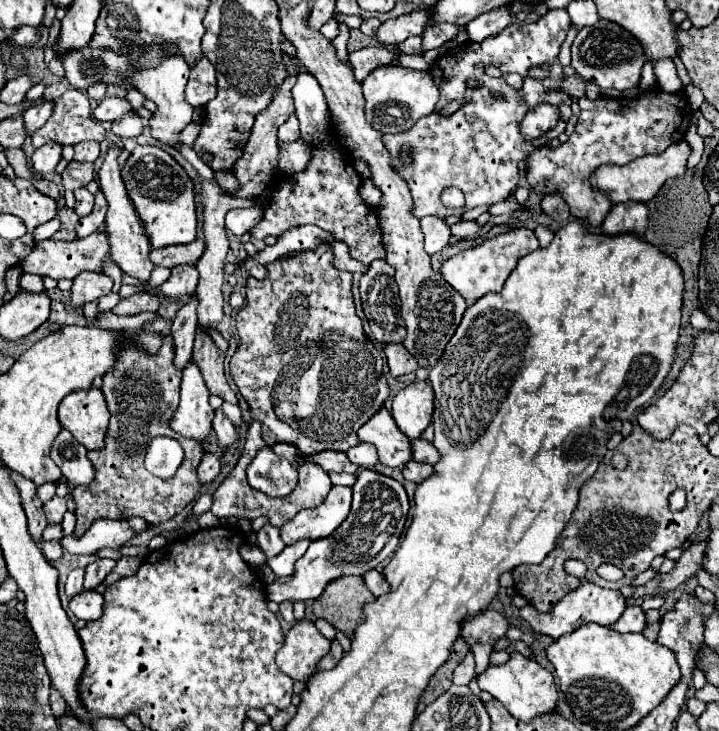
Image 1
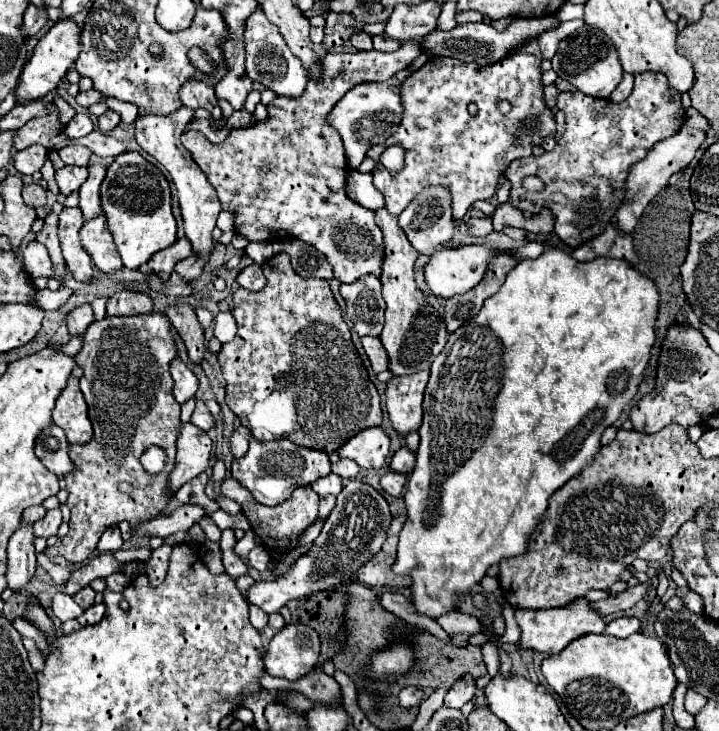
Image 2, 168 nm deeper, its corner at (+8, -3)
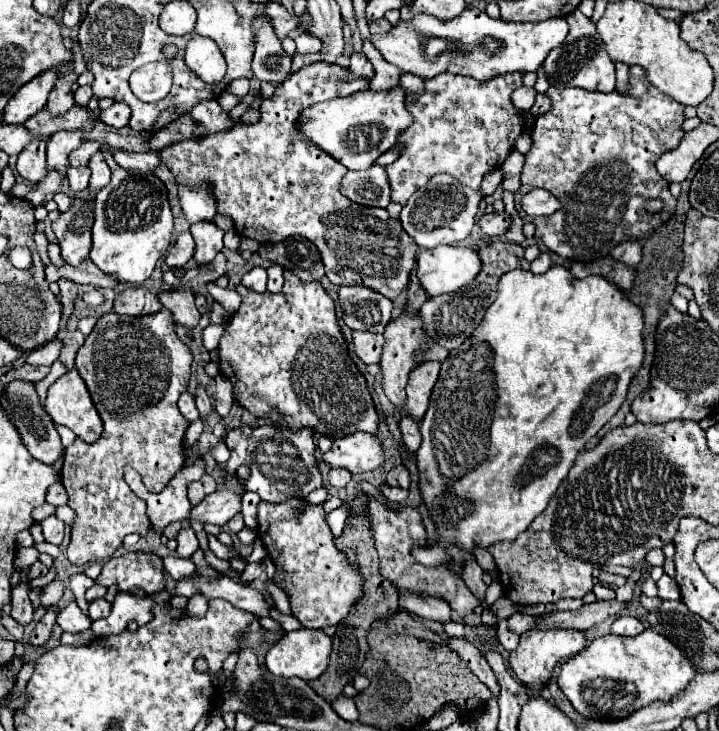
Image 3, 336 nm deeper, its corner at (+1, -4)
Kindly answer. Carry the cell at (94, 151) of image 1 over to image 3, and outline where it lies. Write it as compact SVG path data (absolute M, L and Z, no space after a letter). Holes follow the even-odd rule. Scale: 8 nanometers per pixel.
M82 141L82 145L70 153L70 165L72 165L72 167L88 165L90 157L92 157L96 151L100 151L100 143L98 143L98 141Z

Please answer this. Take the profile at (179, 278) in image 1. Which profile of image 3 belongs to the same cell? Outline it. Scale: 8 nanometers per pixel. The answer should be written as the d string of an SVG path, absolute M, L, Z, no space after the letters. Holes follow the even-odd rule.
M202 221L202 223L190 225L190 233L192 233L194 241L196 241L194 259L200 265L210 263L220 253L220 249L224 247L222 245L224 231L220 227L216 227L212 221Z

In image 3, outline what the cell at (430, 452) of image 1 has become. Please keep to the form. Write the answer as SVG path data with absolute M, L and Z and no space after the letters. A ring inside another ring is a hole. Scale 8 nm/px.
M404 465L394 467L392 471L386 473L386 483L388 483L390 487L402 487L402 489L408 489L408 485L410 485L410 473L408 473L408 469L406 469Z

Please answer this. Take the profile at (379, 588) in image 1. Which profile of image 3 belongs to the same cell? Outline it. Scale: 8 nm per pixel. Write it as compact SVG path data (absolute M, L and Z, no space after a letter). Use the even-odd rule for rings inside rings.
M448 637L446 643L466 661L466 665L470 665L470 669L476 673L476 677L490 689L492 697L498 699L498 695L500 695L500 685L498 685L498 679L496 679L494 671L492 671L490 665L488 665L488 661L484 659L484 655L482 655L472 643L468 643L468 641L464 641L464 639Z

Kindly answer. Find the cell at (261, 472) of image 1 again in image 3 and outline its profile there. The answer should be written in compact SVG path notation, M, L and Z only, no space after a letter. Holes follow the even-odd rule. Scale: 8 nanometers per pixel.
M262 425L262 427L238 427L230 429L224 443L230 449L230 459L220 465L228 475L236 475L240 465L250 467L250 475L244 481L246 491L254 491L262 501L284 503L288 499L304 499L314 489L322 485L322 475L318 471L318 461L314 457L314 439L312 429L292 431L286 427Z

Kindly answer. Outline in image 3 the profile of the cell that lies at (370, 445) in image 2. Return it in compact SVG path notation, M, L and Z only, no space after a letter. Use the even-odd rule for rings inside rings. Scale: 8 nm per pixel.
M352 433L332 443L330 451L322 455L328 467L348 469L350 473L372 471L384 461L382 445L370 433Z

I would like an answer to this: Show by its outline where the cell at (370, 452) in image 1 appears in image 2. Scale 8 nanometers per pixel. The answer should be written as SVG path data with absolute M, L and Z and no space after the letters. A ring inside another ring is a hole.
M341 458L339 462L335 462L333 466L331 466L331 470L335 472L335 474L339 474L341 478L355 478L357 474L359 474L359 464L355 462L355 460L349 460L349 458Z

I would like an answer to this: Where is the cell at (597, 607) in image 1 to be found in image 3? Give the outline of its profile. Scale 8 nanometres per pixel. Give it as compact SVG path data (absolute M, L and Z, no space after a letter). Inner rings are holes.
M530 629L520 635L520 645L508 655L508 669L516 675L516 679L532 689L536 695L550 683L554 667L558 661L566 657L574 657L584 649L584 633L582 631L566 631L566 629L552 629L552 631L540 631L540 629Z

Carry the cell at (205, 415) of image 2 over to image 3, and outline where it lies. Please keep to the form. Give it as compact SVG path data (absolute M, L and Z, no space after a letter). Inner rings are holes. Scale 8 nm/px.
M202 385L196 387L194 399L196 399L196 407L198 407L200 415L210 415L212 413L212 403L210 403L210 399L208 399L208 395L206 395L206 391L204 391Z

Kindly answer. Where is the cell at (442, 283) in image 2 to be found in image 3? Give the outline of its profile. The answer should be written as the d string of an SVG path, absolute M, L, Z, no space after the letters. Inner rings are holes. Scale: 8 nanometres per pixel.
M438 245L434 249L420 249L416 261L416 275L430 297L460 289L462 285L470 283L482 267L482 263L478 261L478 253L474 249L458 245Z

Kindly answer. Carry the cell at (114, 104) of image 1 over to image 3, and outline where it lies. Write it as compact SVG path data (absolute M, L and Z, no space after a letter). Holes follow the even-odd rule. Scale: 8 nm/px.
M54 133L48 139L48 171L58 171L66 179L68 155L82 143L84 133Z

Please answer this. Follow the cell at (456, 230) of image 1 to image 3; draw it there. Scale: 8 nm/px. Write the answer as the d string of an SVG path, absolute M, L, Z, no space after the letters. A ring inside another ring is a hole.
M502 211L502 213L486 213L486 215L482 215L482 219L480 219L480 227L482 227L482 231L484 231L484 235L488 235L488 237L502 237L506 231L508 231L508 227L510 227L510 215L506 213L506 211Z

